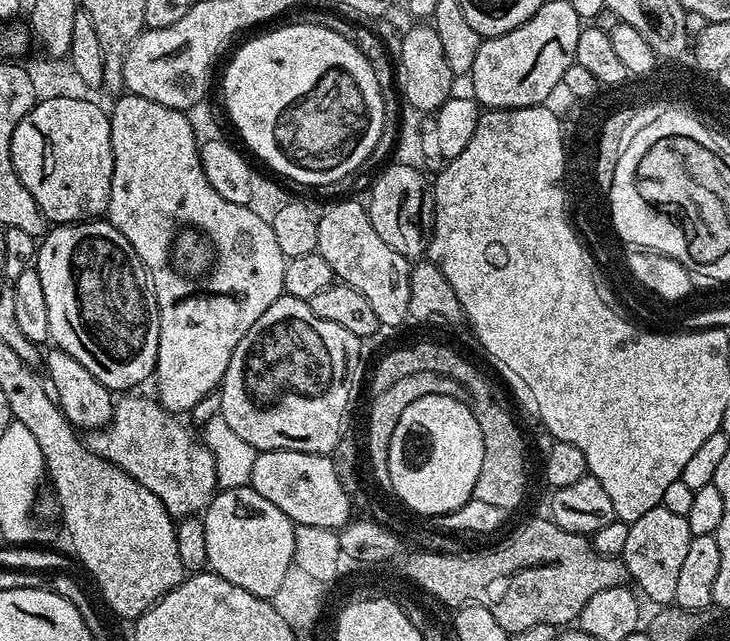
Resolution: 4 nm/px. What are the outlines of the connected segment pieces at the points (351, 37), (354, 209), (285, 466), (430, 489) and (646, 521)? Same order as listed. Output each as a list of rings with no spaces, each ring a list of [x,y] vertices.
[[[301,6],[291,9],[287,13],[286,20],[289,24],[313,24],[314,26],[322,26],[326,30],[334,30],[334,34],[342,34],[342,38],[349,40],[370,62],[370,66],[374,70],[374,78],[378,78],[378,90],[382,94],[382,102],[384,103],[384,109],[382,110],[382,134],[378,134],[378,142],[374,146],[370,157],[371,163],[374,162],[376,166],[380,166],[393,155],[393,149],[396,146],[396,140],[399,138],[402,127],[402,120],[400,120],[402,97],[398,91],[398,72],[393,65],[391,57],[388,55],[387,49],[384,48],[383,42],[372,32],[371,27],[365,26],[363,28],[360,24],[351,24],[347,20],[347,18],[349,19],[347,15],[337,14],[335,11],[332,12],[323,12],[320,8]]]
[[[340,200],[318,216],[318,242],[316,251],[330,265],[333,277],[339,283],[354,286],[358,294],[366,297],[374,315],[385,329],[396,328],[409,319],[410,267],[409,257],[398,254],[374,231],[367,207],[356,200]]]
[[[294,450],[257,451],[250,485],[267,501],[278,506],[295,525],[339,530],[353,515],[353,501],[346,489],[340,485],[334,462],[328,454]]]
[[[431,395],[418,398],[411,402],[402,411],[402,416],[398,418],[398,424],[394,427],[393,436],[389,444],[389,474],[392,483],[392,492],[406,507],[412,512],[417,512],[423,518],[431,518],[438,515],[446,515],[448,512],[458,510],[464,503],[473,498],[472,491],[478,482],[478,470],[482,470],[482,458],[484,457],[484,447],[482,446],[482,430],[478,430],[478,422],[474,418],[471,407],[467,403],[456,400],[454,397],[444,395]]]
[[[663,506],[654,510],[646,510],[642,518],[628,525],[622,559],[628,571],[628,580],[635,585],[639,595],[647,603],[648,600],[656,604],[652,606],[668,606],[673,603],[678,573],[692,537],[688,517],[674,514]]]

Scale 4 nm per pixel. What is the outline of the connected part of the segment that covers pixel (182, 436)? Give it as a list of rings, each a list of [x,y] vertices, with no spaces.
[[[124,394],[115,401],[112,416],[102,428],[95,429],[92,437],[87,437],[88,449],[102,458],[106,458],[111,464],[118,467],[130,478],[142,482],[150,494],[158,494],[158,502],[166,506],[166,510],[173,518],[195,516],[203,513],[211,502],[218,489],[216,487],[216,471],[214,470],[214,458],[212,451],[205,448],[199,439],[196,440],[188,433],[188,428],[183,424],[183,419],[177,418],[168,409],[164,408],[155,399],[147,400],[140,394]]]

